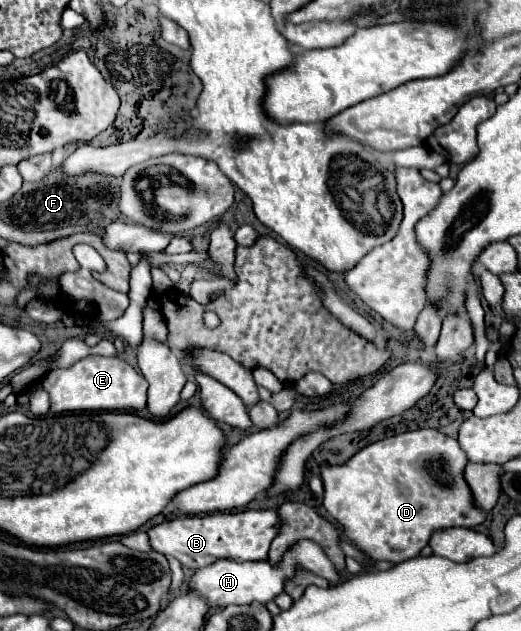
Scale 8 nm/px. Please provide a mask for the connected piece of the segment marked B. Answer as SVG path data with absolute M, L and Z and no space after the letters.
M242 510L242 512L212 512L202 516L186 516L166 520L148 530L152 550L174 556L184 568L204 568L220 558L230 558L236 562L246 560L268 560L270 542L278 536L282 520L278 520L278 510Z

